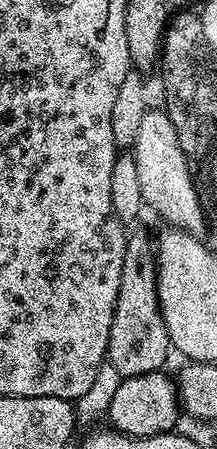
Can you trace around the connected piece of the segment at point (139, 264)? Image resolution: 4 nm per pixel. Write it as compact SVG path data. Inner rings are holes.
M132 233L127 240L125 264L121 264L121 288L117 292L117 304L113 312L113 328L109 328L109 344L106 361L117 368L124 378L145 376L166 367L167 357L173 354L171 337L159 306L157 254L153 242L143 234Z

